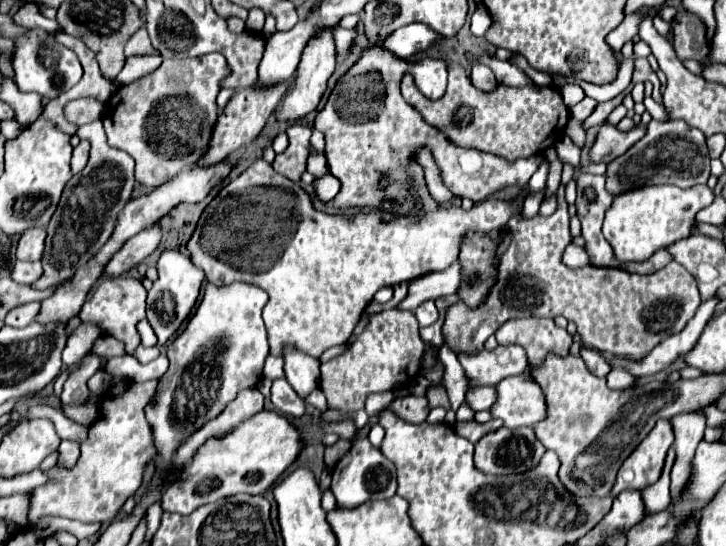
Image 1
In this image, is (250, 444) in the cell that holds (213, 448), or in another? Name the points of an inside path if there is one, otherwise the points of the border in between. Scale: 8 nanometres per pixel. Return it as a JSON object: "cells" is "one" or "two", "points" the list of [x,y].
{"cells":"one","points":[[231,444]]}

